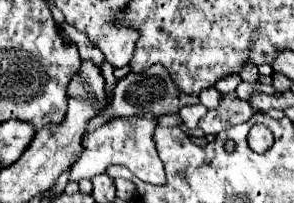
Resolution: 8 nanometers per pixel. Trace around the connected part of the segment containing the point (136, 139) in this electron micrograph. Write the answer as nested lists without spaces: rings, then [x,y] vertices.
[[[137,114],[129,118],[111,118],[97,130],[89,132],[83,138],[83,152],[77,158],[77,162],[71,166],[71,180],[79,182],[81,178],[93,178],[97,174],[103,174],[111,164],[121,164],[127,166],[137,178],[149,182],[149,184],[163,184],[165,182],[165,172],[163,172],[163,162],[157,156],[155,142],[153,142],[153,132],[157,128],[157,118],[155,114]]]

